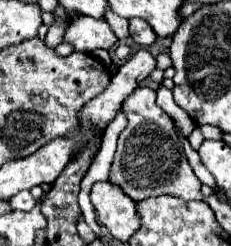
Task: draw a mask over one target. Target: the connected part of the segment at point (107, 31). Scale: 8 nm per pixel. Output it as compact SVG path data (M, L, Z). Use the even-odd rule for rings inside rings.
M80 16L72 20L66 28L66 40L72 42L78 52L92 52L96 48L108 50L118 42L108 22L92 16Z

